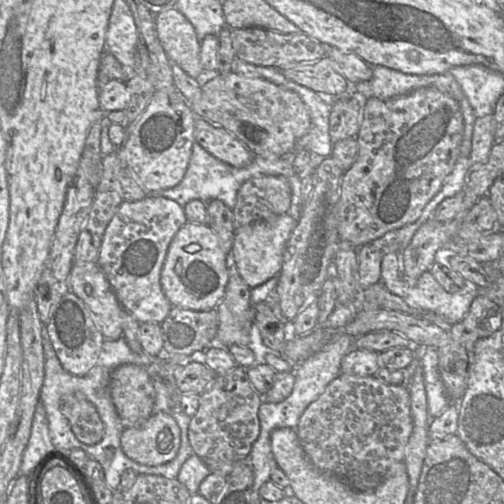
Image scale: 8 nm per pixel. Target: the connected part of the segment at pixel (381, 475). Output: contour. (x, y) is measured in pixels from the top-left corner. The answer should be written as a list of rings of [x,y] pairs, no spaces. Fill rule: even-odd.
[[[343,374],[331,381],[325,391],[306,408],[296,428],[300,445],[310,462],[360,492],[373,492],[384,481],[392,464],[404,462],[405,447],[412,431],[411,401],[407,388],[385,384],[373,376]]]

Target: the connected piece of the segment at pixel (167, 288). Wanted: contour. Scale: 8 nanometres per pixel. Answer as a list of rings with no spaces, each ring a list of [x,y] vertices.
[[[187,221],[173,237],[160,273],[160,285],[170,304],[185,310],[216,310],[228,283],[228,256],[207,224]]]

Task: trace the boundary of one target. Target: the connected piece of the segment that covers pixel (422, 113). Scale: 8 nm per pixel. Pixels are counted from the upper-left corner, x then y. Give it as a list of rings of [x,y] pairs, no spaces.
[[[420,88],[389,100],[367,99],[356,135],[358,155],[340,183],[336,207],[340,242],[360,248],[391,231],[414,223],[454,169],[459,157],[462,135],[463,117],[458,103],[435,88]]]

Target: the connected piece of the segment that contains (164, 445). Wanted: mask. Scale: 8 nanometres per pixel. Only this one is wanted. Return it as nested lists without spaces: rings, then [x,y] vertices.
[[[153,413],[143,423],[126,427],[120,443],[123,452],[131,460],[147,466],[158,466],[177,455],[180,428],[171,414]]]

